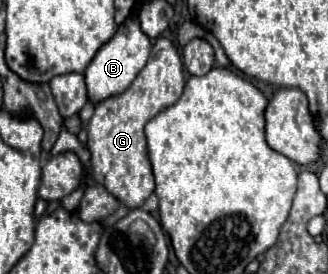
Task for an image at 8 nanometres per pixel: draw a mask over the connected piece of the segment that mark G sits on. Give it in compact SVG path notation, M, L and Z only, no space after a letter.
M158 36L152 46L148 64L140 70L136 80L116 96L110 96L96 104L94 116L90 118L88 130L88 150L92 154L92 178L102 184L110 194L114 194L128 208L140 208L144 200L154 192L154 176L148 160L144 126L158 112L172 106L184 88L184 66L176 46Z

